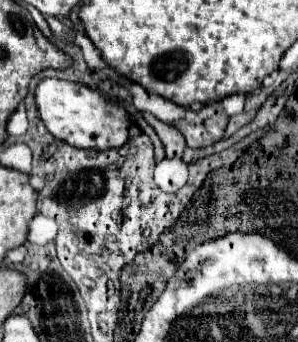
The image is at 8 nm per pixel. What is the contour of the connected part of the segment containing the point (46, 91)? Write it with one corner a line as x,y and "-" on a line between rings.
45,78
37,84
35,90
37,112
47,130
61,142
67,142
75,148
95,148
95,150
109,150
119,148
129,138
129,114
119,108
111,106
101,92
67,80

